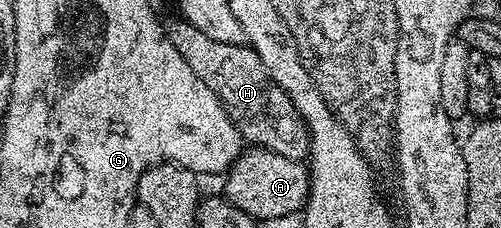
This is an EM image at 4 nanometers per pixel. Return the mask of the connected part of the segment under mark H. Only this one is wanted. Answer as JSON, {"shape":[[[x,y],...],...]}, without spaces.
{"shape":[[[175,18],[171,24],[167,23],[164,31],[172,42],[172,46],[176,46],[180,58],[184,58],[184,62],[188,62],[188,66],[192,66],[192,70],[196,70],[196,78],[200,78],[200,82],[204,82],[204,86],[208,86],[208,90],[212,90],[212,94],[216,94],[216,98],[222,103],[224,110],[237,126],[243,141],[259,148],[267,148],[276,154],[284,154],[284,158],[305,161],[309,157],[310,131],[308,126],[304,122],[300,110],[296,110],[292,98],[288,98],[288,94],[284,94],[284,90],[280,90],[280,86],[272,78],[272,74],[268,74],[264,62],[260,62],[260,54],[256,54],[254,49],[245,43],[216,42],[216,38],[208,38],[206,34],[200,34],[200,30],[196,30],[187,20],[181,18]]]}

